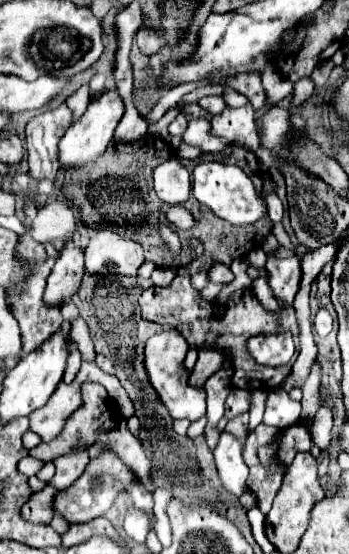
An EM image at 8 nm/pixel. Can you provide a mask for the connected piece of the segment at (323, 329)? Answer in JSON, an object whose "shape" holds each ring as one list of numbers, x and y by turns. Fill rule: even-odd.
{"shape":[[320,309,314,317,314,329,320,337,326,337,330,331,332,331,332,317,326,309]]}

